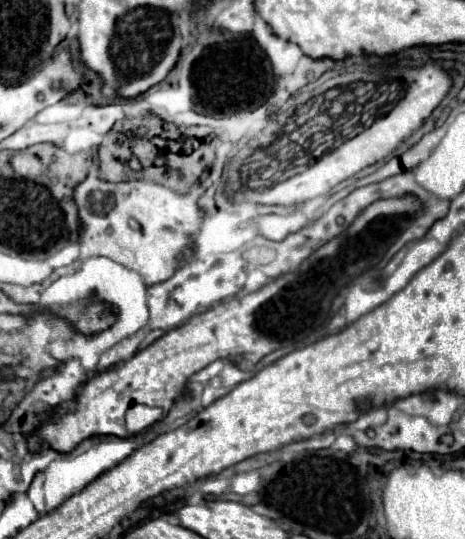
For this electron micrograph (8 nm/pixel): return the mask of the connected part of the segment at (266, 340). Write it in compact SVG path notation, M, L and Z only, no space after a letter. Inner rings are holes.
M415 194L373 202L351 222L347 232L317 248L295 272L289 272L255 292L197 314L183 326L163 334L151 346L137 352L131 360L87 380L77 394L73 408L59 408L45 414L41 424L27 434L29 452L53 448L67 454L91 436L129 438L125 428L125 412L129 406L147 404L169 412L179 396L187 396L189 378L207 364L221 358L233 362L241 370L253 370L269 352L305 340L315 332L315 324L321 328L329 320L335 296L339 296L339 292L361 274L377 268L387 248L411 224L411 220L423 214L423 210L423 202Z

